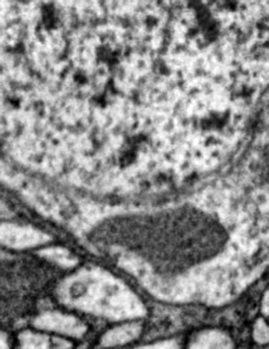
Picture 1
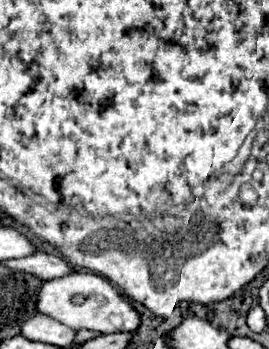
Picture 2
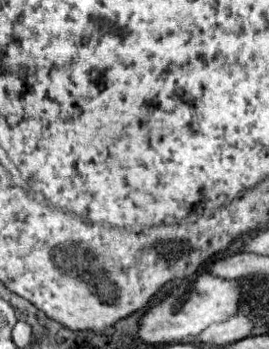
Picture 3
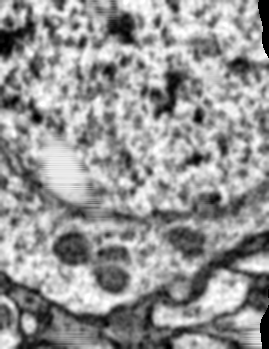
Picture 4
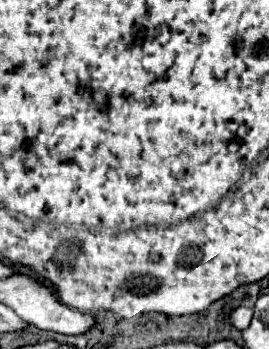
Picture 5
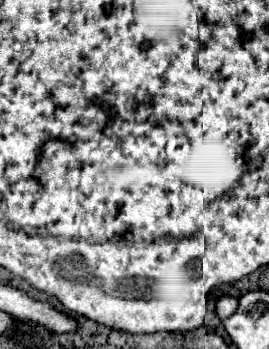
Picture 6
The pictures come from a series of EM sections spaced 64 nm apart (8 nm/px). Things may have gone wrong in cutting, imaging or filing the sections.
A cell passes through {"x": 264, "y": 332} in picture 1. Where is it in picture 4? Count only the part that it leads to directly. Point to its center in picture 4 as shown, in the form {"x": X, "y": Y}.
{"x": 28, "y": 324}

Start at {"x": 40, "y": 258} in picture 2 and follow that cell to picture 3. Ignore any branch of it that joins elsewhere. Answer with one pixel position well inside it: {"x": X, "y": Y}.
{"x": 240, "y": 266}

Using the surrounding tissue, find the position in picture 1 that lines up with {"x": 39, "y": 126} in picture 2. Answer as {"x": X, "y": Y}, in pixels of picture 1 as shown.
{"x": 41, "y": 117}

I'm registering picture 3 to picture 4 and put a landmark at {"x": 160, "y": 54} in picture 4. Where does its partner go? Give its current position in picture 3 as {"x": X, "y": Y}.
{"x": 153, "y": 64}

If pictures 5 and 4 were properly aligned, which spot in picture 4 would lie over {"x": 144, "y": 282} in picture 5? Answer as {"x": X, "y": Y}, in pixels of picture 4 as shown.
{"x": 117, "y": 278}

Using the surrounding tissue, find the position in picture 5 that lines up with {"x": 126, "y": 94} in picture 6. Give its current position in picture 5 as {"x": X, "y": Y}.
{"x": 119, "y": 89}

